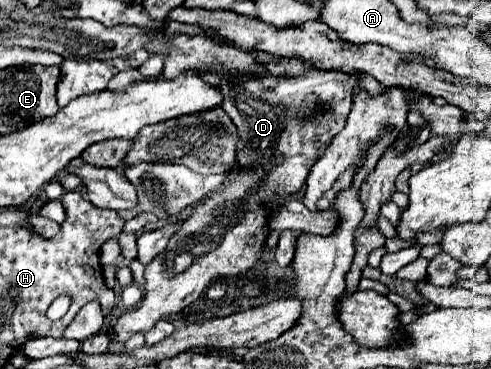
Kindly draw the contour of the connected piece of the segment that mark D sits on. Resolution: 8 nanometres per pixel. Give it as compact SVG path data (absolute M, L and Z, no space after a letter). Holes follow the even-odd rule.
M155 37L155 41L147 45L147 49L151 53L167 55L167 65L163 73L163 77L167 79L175 79L179 77L179 73L189 73L199 67L201 69L199 77L211 87L217 87L217 91L223 95L221 107L235 121L241 141L239 141L237 167L235 167L235 173L227 179L227 185L215 191L213 195L209 195L207 199L199 201L193 207L187 219L187 225L183 225L183 229L177 233L177 235L187 235L187 239L181 241L179 237L173 237L165 253L157 255L151 263L145 265L145 295L139 307L123 311L119 315L113 329L117 343L127 343L127 339L133 333L149 331L157 325L157 321L181 313L185 307L197 301L211 283L225 277L245 275L261 259L261 249L267 237L267 229L263 221L263 209L259 209L259 205L267 205L267 201L279 203L283 197L293 195L297 189L301 189L303 181L307 179L319 155L325 153L331 139L345 127L345 121L353 103L351 81L355 81L355 77L343 71L315 69L299 77L273 77L265 73L265 67L257 63L251 53L231 47L231 45L211 45L211 41L207 41L205 37L175 37L175 41L171 41L171 49L163 49L163 45L159 45L159 37ZM233 73L243 73L243 77L247 79L237 79ZM251 233L259 233L259 241L247 241Z

